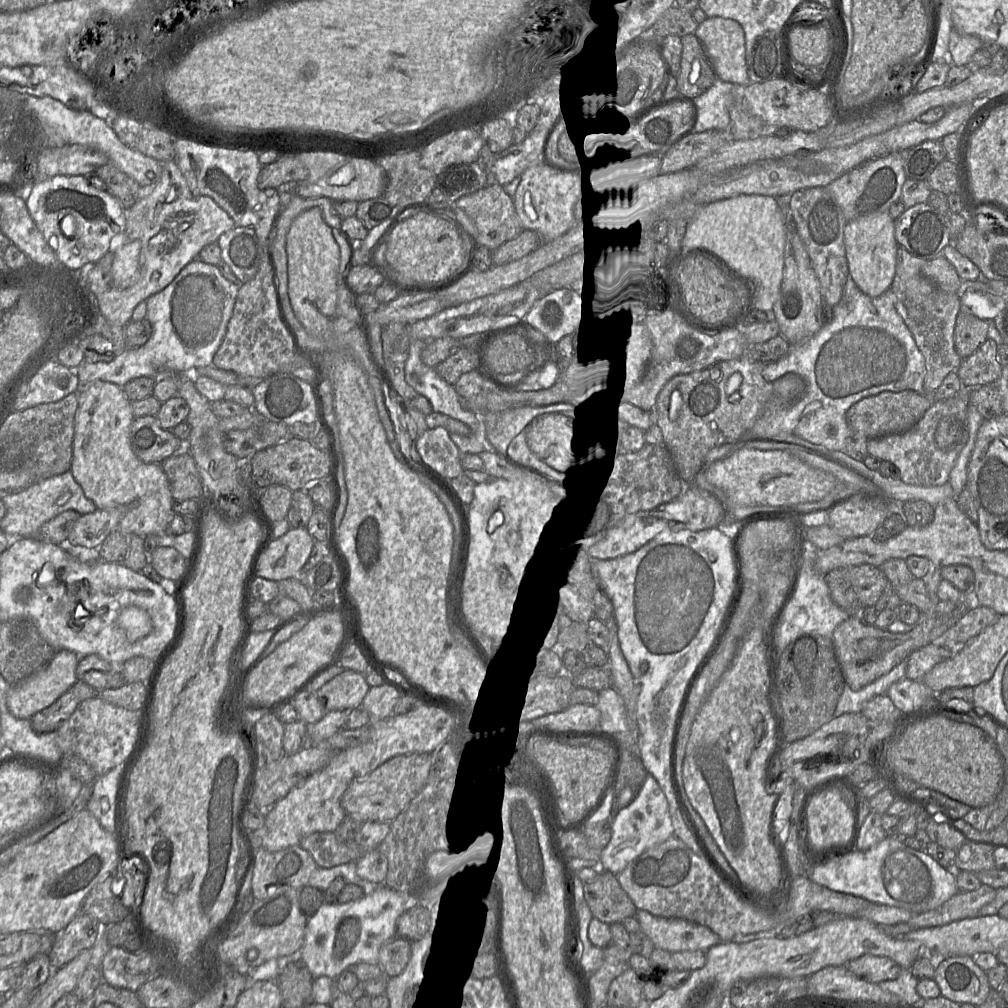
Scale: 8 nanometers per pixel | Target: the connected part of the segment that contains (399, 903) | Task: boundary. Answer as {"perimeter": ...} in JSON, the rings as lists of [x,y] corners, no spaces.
{"perimeter":[[[378,884],[374,891],[361,899],[347,903],[324,903],[317,912],[308,917],[302,960],[306,963],[314,977],[326,975],[336,980],[349,966],[355,965],[359,959],[378,959],[382,945],[391,939],[397,931],[397,921],[408,905],[418,896],[413,892],[399,891],[384,884]]]}

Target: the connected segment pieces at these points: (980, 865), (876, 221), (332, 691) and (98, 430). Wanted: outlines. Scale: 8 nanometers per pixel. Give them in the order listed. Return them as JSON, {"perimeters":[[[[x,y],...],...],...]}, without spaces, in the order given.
{"perimeters":[[[[966,841],[956,850],[954,872],[995,869],[994,849],[990,845]]],[[[887,212],[872,213],[848,221],[843,235],[848,275],[859,290],[870,298],[888,291],[895,275],[898,244],[894,236],[894,221]]],[[[345,669],[325,683],[316,695],[326,712],[355,709],[362,706],[369,689],[365,674]]],[[[94,381],[89,385],[82,385],[79,392],[81,392],[81,403],[74,419],[73,455],[70,468],[74,479],[97,509],[125,507],[125,514],[118,526],[118,530],[124,535],[135,534],[145,537],[149,534],[157,534],[164,537],[164,543],[167,543],[170,537],[169,525],[175,515],[170,483],[160,463],[144,463],[133,452],[130,430],[135,417],[130,400],[122,387],[110,382]]]]}

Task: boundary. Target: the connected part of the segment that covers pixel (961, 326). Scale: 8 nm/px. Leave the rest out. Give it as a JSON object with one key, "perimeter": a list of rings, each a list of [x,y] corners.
{"perimeter":[[[961,309],[956,319],[955,347],[962,359],[973,354],[987,339],[989,323]]]}

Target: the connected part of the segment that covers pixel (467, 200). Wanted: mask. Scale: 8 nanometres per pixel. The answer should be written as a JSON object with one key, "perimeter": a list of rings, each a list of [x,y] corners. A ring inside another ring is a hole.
{"perimeter":[[[499,183],[484,187],[459,198],[453,205],[455,209],[464,211],[474,222],[478,241],[483,246],[497,249],[505,242],[517,237],[523,230],[517,215],[513,198]]]}

